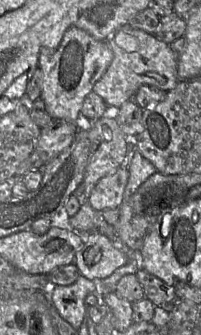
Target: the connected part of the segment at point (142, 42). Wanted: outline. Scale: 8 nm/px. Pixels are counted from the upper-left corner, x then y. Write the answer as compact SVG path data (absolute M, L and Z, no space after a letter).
M126 24L110 35L106 41L113 52L113 60L103 76L94 84L92 91L107 105L120 108L124 102L134 100L137 89L142 85L170 91L179 83L178 58L169 44L159 40L154 34L131 28Z

